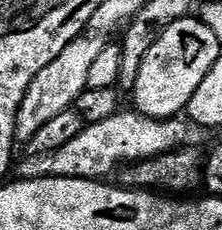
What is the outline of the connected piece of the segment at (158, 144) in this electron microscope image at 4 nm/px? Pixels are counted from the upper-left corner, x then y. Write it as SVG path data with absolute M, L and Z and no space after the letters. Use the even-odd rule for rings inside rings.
M119 112L100 124L89 124L64 148L56 152L32 154L23 157L23 162L16 166L19 179L24 178L89 178L102 180L114 169L133 164L143 158L155 158L183 146L201 147L203 127L194 125L181 117L147 118L137 112ZM183 120L183 122L181 122ZM118 166L118 167L117 167Z

